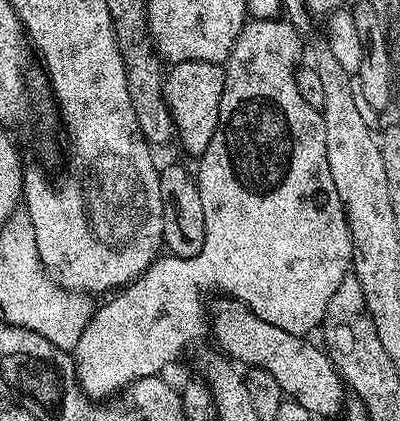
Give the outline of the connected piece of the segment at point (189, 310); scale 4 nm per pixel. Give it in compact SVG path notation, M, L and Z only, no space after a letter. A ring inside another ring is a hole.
M279 16L274 18L257 18L248 21L246 25L244 25L243 31L237 36L237 40L233 44L233 48L227 57L223 72L223 95L221 96L221 108L219 109L219 123L213 132L213 140L209 140L209 148L205 148L205 152L198 155L197 158L197 162L199 162L199 170L197 169L197 181L199 184L199 191L201 192L201 209L205 212L205 244L201 244L201 252L197 252L197 256L193 256L192 258L177 258L174 256L160 256L156 258L142 276L136 278L134 282L130 282L127 287L120 289L118 292L112 293L110 297L106 299L108 302L105 303L100 310L98 307L98 309L92 313L91 319L87 321L85 332L81 332L81 336L77 340L77 344L75 345L73 351L73 374L84 394L88 396L99 396L95 394L107 394L103 396L118 395L120 391L130 386L136 378L153 378L162 375L164 373L163 369L165 369L170 362L177 361L178 358L194 344L194 342L201 341L203 333L206 335L209 330L209 306L206 306L206 304L203 303L203 290L223 290L219 292L222 292L228 298L235 298L239 302L244 302L244 304L246 304L246 306L257 316L261 316L261 320L269 320L269 324L277 324L277 328L285 328L285 332L293 332L294 334L300 336L307 336L310 335L309 332L314 328L314 326L316 329L316 327L322 323L325 312L329 308L329 300L333 300L333 292L337 292L337 287L341 284L341 280L348 278L349 271L352 269L351 233L349 232L349 224L347 223L347 214L344 212L343 205L341 204L341 196L337 196L337 184L333 184L333 176L329 173L329 156L327 155L327 149L325 148L325 124L323 123L323 115L320 107L316 105L316 103L314 106L314 104L311 103L301 91L299 91L299 82L295 79L295 61L299 58L299 38L301 38L300 31L294 30L294 28L291 27L290 22Z

